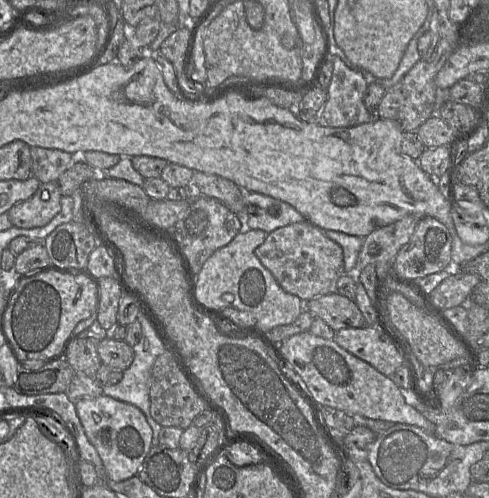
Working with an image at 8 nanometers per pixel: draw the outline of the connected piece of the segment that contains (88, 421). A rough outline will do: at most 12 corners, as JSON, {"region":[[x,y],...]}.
{"region":[[75,403],[106,479],[137,475],[153,431],[136,406]]}

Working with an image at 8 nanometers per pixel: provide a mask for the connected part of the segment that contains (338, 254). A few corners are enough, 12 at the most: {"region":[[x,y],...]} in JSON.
{"region":[[308,221],[255,255],[304,303],[336,293],[342,248]]}

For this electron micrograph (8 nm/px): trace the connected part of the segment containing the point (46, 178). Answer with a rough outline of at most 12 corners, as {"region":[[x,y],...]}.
{"region":[[31,147],[32,174],[57,182],[77,158],[68,152]]}

